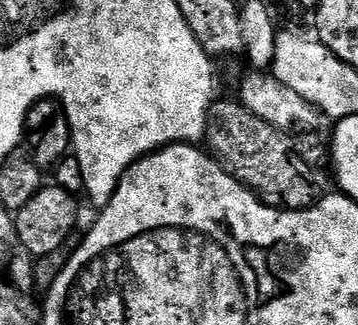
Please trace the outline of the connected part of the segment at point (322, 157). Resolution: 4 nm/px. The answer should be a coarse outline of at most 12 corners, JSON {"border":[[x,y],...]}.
{"border":[[215,101],[205,141],[259,199],[306,210],[331,193],[328,146]]}

